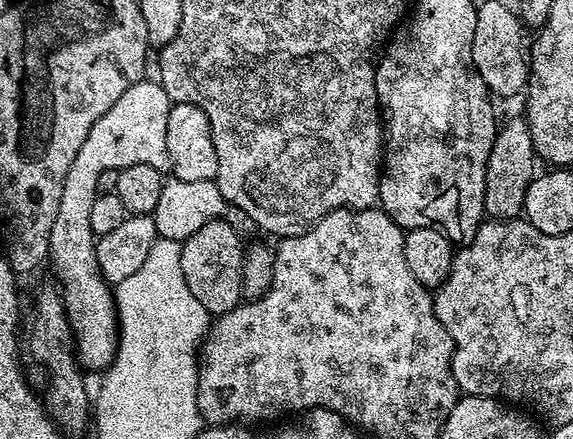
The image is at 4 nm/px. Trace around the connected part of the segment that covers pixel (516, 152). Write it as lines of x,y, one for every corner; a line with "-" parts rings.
520,116
505,124
503,122
497,130
494,145
491,146
490,157
487,158
483,203
484,212
489,218
513,219
523,212
526,189
536,175
535,163
538,161
527,120

